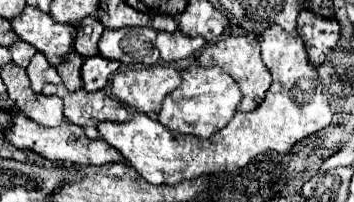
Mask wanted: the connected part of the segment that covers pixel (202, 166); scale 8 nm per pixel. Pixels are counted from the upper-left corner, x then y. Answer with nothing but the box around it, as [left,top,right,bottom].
[99,27,325,185]

